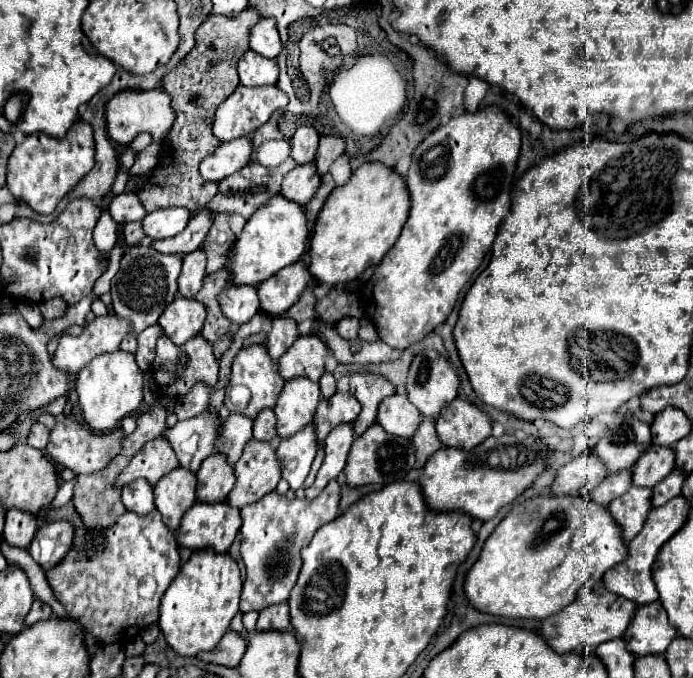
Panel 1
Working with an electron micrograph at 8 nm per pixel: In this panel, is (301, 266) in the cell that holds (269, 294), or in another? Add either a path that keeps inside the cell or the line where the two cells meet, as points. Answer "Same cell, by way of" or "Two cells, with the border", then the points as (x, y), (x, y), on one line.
Same cell, by way of (283, 280)

